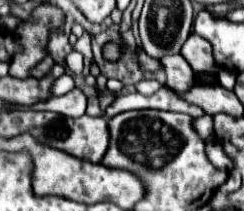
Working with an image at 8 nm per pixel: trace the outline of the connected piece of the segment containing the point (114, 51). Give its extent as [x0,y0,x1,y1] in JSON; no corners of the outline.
[102,43,122,61]

